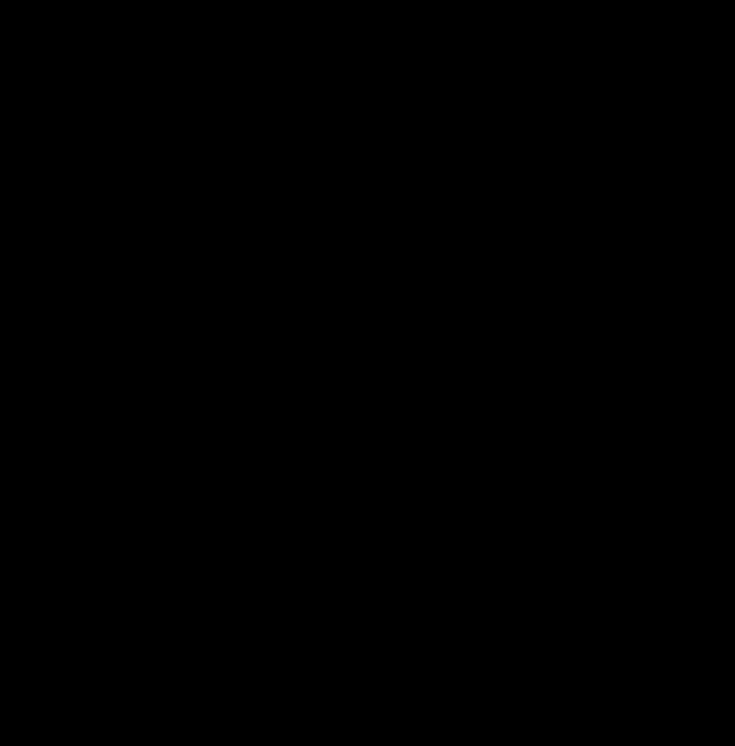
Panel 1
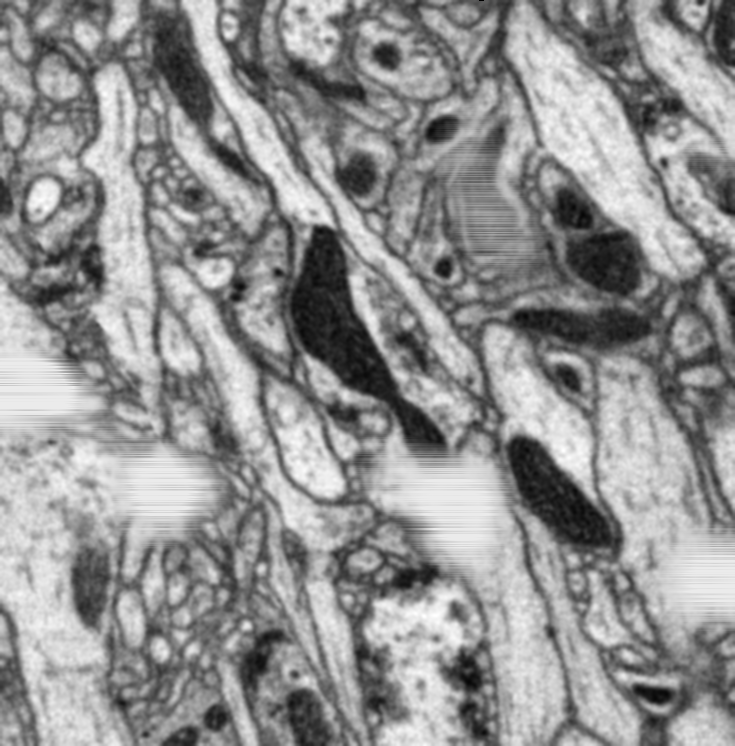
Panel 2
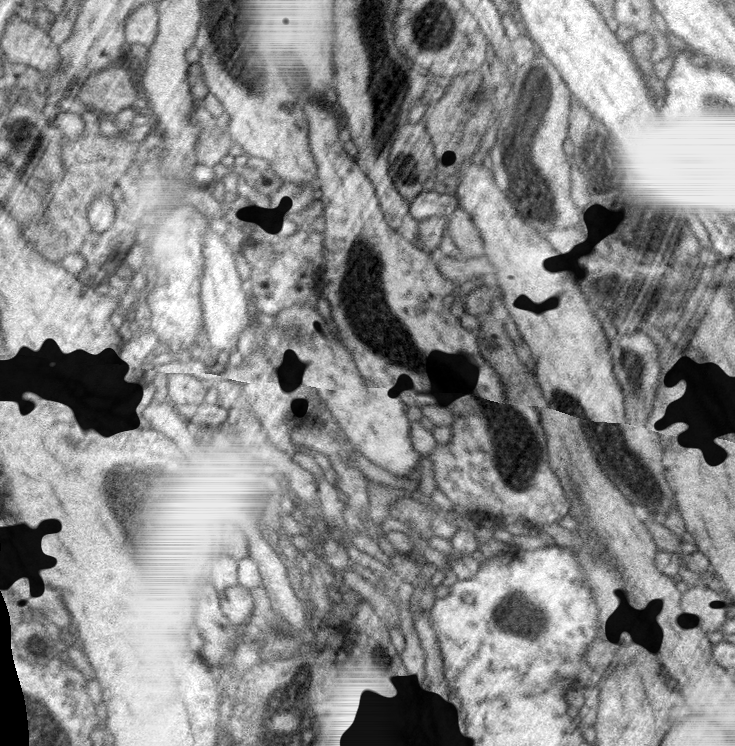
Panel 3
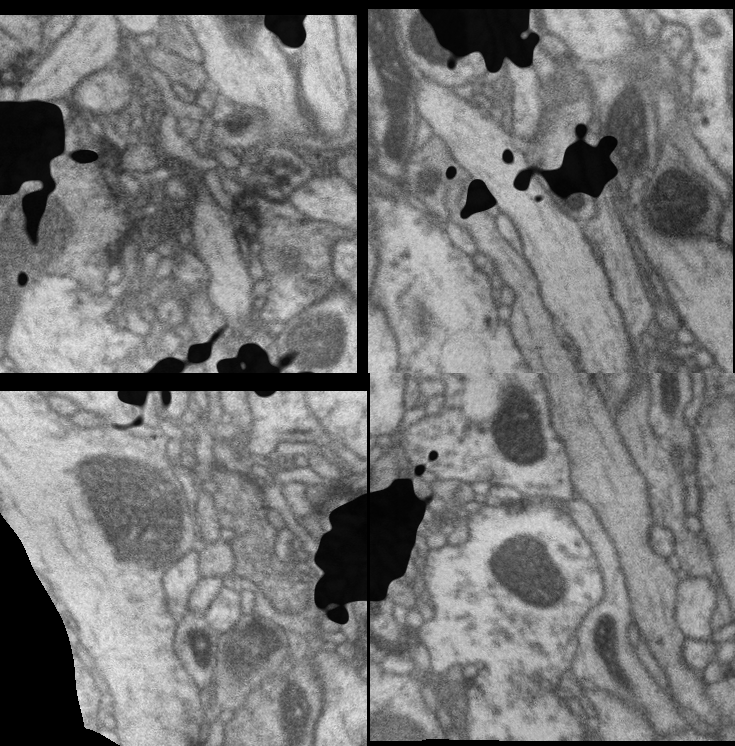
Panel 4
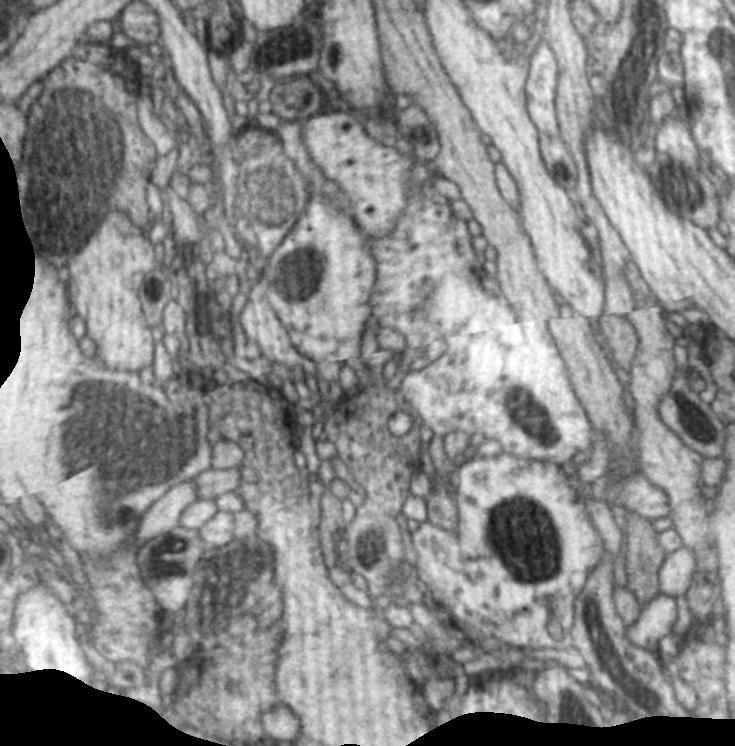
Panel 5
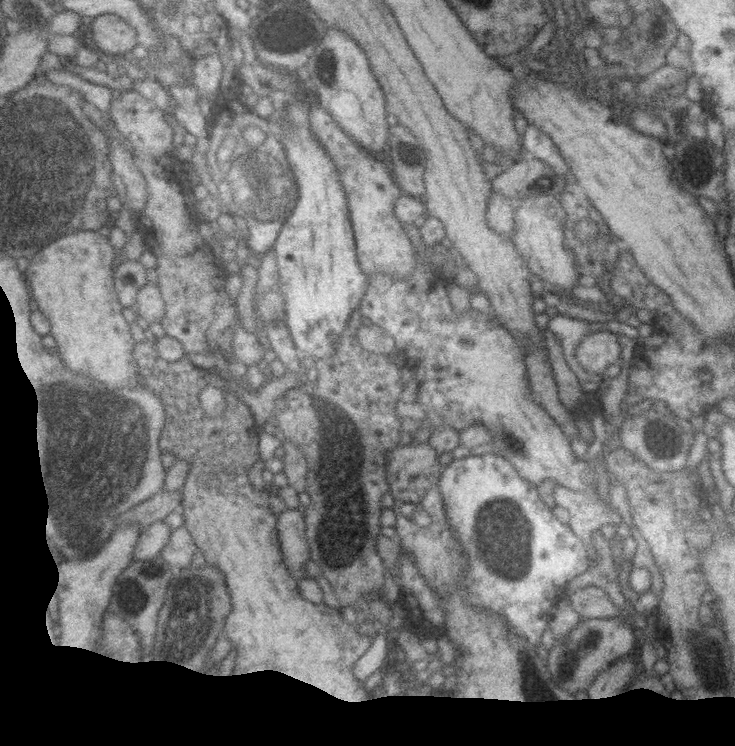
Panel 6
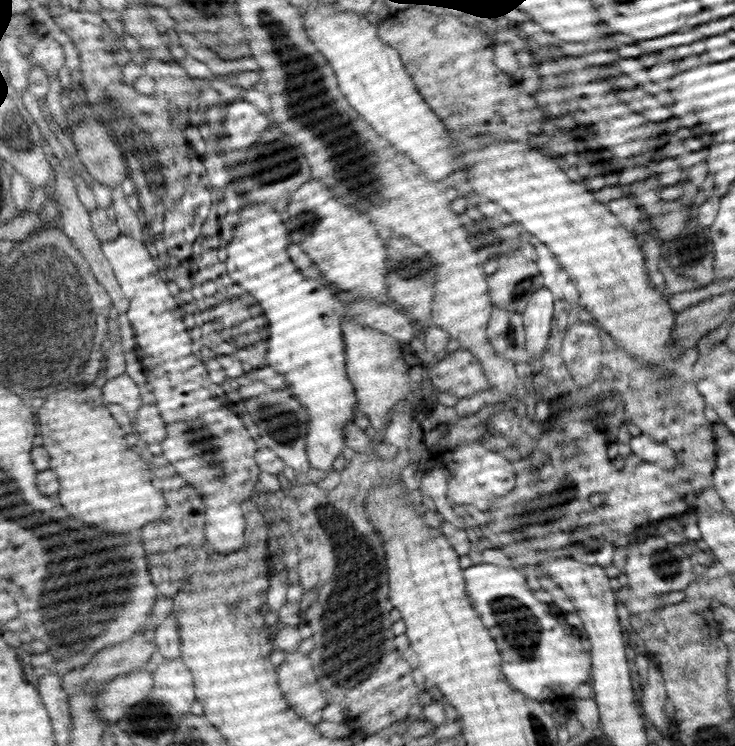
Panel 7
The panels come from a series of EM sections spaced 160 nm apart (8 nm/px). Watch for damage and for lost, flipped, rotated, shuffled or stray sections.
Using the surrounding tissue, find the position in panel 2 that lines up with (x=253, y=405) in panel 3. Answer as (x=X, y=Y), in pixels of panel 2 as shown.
(x=177, y=404)

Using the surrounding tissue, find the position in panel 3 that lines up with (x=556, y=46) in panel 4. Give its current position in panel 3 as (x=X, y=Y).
(x=538, y=51)

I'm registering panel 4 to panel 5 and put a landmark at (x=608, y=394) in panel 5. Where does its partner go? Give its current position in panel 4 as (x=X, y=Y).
(x=603, y=425)

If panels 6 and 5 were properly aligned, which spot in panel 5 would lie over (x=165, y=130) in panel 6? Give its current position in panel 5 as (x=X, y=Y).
(x=185, y=129)

